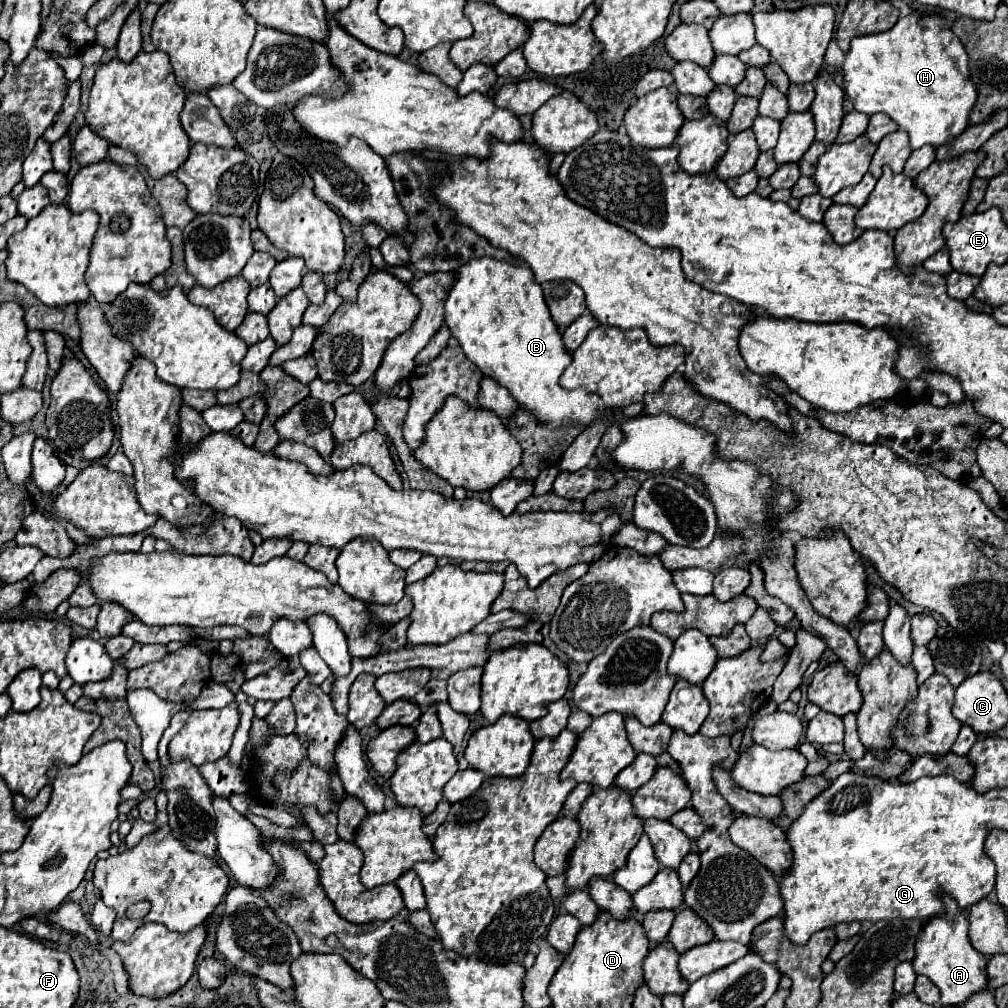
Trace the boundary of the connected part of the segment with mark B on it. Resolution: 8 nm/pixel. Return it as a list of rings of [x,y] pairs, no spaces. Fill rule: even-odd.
[[[492,257],[470,259],[456,271],[456,281],[444,303],[444,317],[466,357],[484,375],[498,379],[520,407],[528,407],[540,419],[590,425],[600,415],[614,415],[586,389],[566,391],[558,385],[572,357],[564,349],[562,335],[550,319],[542,287],[534,281],[530,267]]]

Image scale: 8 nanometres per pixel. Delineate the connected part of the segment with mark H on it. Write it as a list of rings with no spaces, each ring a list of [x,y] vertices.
[[[912,13],[900,17],[888,31],[856,37],[846,53],[842,71],[846,97],[854,109],[866,115],[886,113],[898,123],[898,129],[910,135],[912,149],[922,145],[940,147],[962,135],[978,101],[964,45],[942,17]]]

